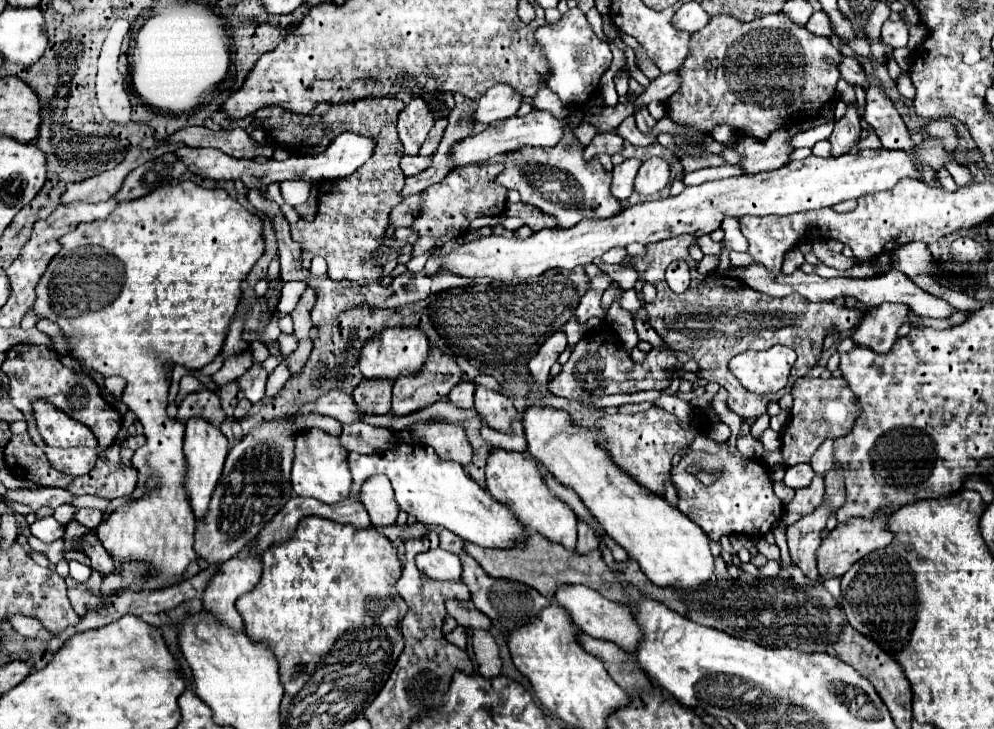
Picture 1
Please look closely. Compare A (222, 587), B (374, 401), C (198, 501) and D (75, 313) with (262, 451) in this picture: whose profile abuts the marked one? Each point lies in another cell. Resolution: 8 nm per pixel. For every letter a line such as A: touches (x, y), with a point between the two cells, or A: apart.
A: touches (237, 554)
B: apart
C: touches (215, 486)
D: touches (194, 540)

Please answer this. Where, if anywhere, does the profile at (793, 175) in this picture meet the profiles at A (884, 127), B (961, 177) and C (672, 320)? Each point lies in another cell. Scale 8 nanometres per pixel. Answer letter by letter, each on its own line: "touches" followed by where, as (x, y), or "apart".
A: touches (899, 149)
B: touches (955, 163)
C: touches (672, 237)

